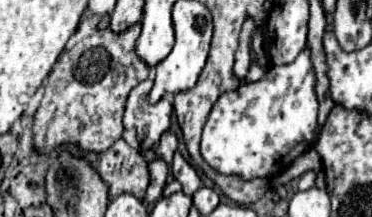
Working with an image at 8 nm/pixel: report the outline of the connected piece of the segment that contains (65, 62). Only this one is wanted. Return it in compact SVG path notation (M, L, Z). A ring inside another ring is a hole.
M135 25L127 29L125 33L113 33L111 29L97 29L91 37L79 41L69 53L63 53L59 61L55 63L51 75L47 77L45 83L45 93L39 103L39 109L33 119L33 147L39 155L49 155L53 149L61 145L77 145L81 151L93 151L93 153L103 153L107 151L117 139L121 139L123 133L123 111L125 111L125 101L129 91L145 81L149 77L149 67L135 55L135 41L141 33L141 25ZM93 49L101 49L107 53L107 63L85 63L81 65L81 57Z

